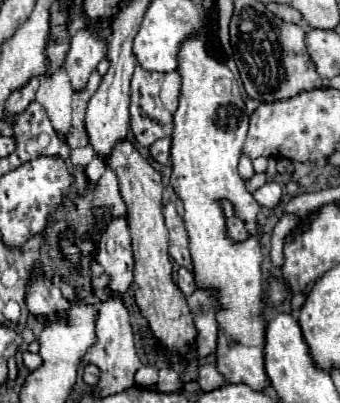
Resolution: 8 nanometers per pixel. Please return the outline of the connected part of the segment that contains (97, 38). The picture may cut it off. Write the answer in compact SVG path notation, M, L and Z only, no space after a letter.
M94 23L94 25L86 25L70 39L66 69L74 91L82 91L82 87L86 87L90 73L104 59L108 35L110 35L110 25L100 29L98 23Z

